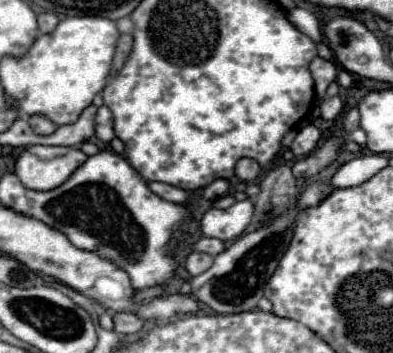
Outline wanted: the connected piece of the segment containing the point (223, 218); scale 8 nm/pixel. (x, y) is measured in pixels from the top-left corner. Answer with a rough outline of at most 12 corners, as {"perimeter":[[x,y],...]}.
{"perimeter":[[250,199],[204,213],[206,237],[236,239],[252,219]]}

